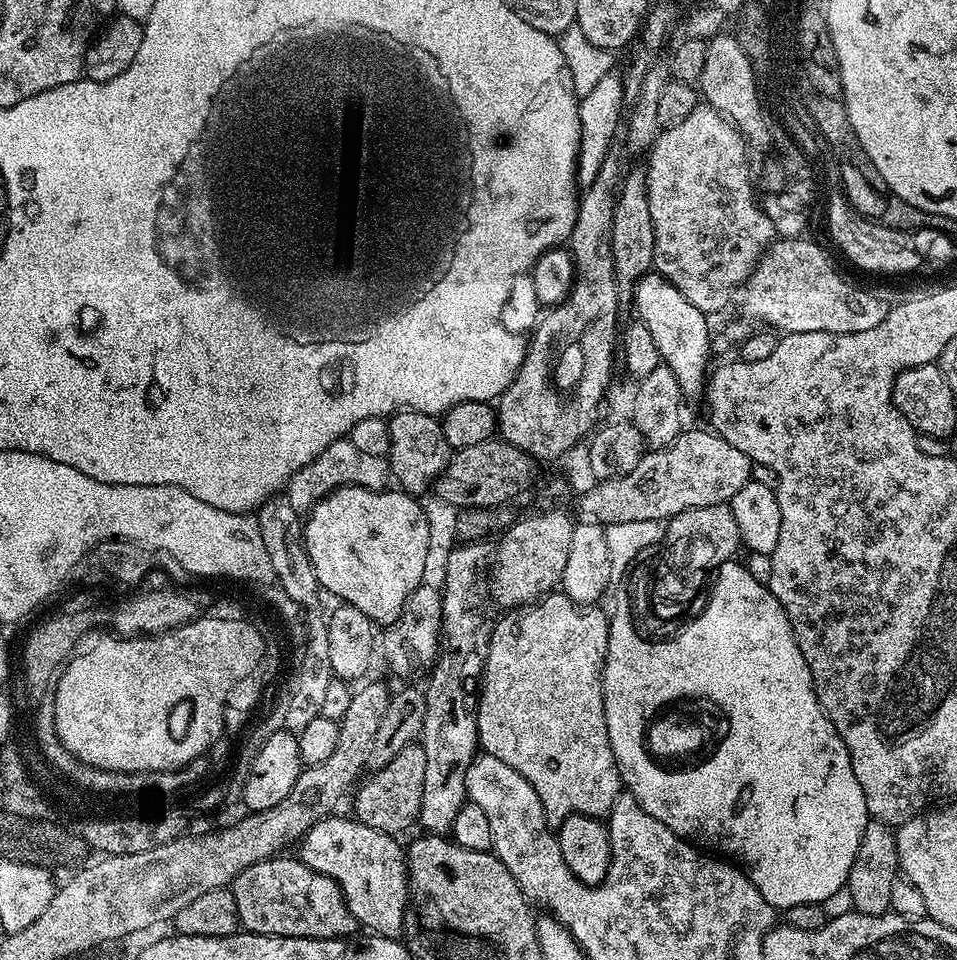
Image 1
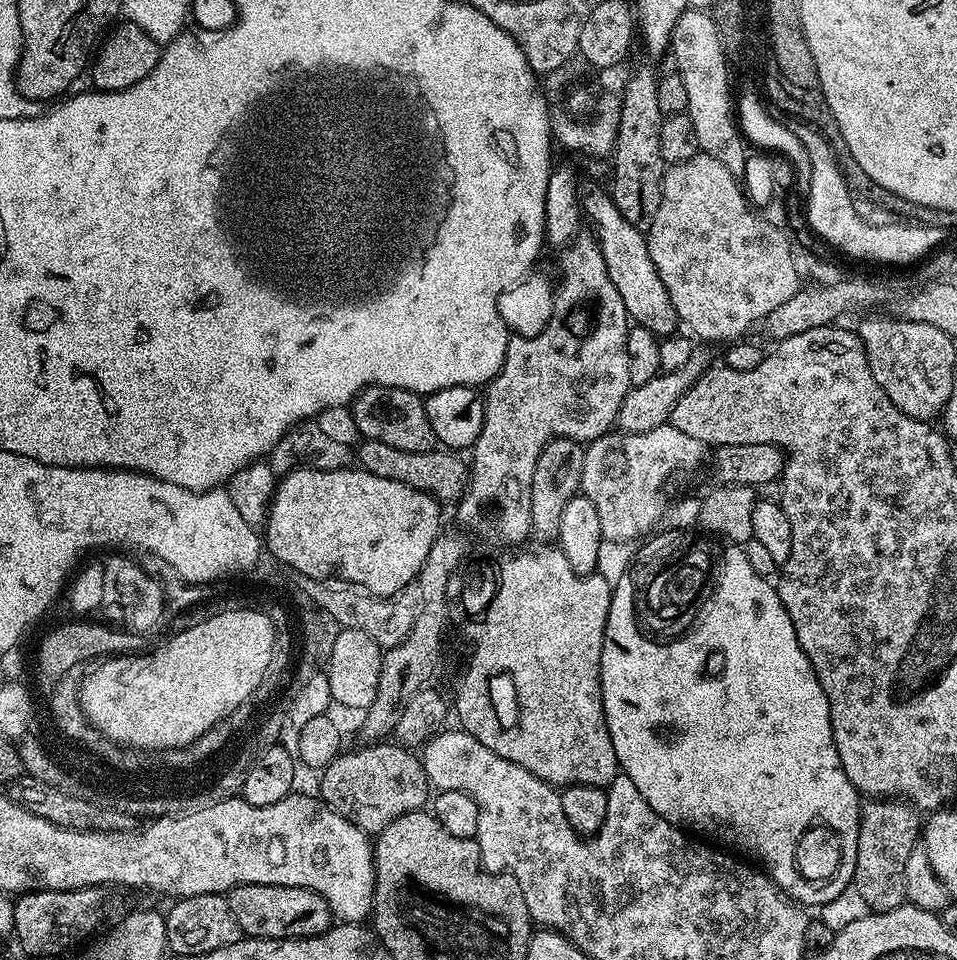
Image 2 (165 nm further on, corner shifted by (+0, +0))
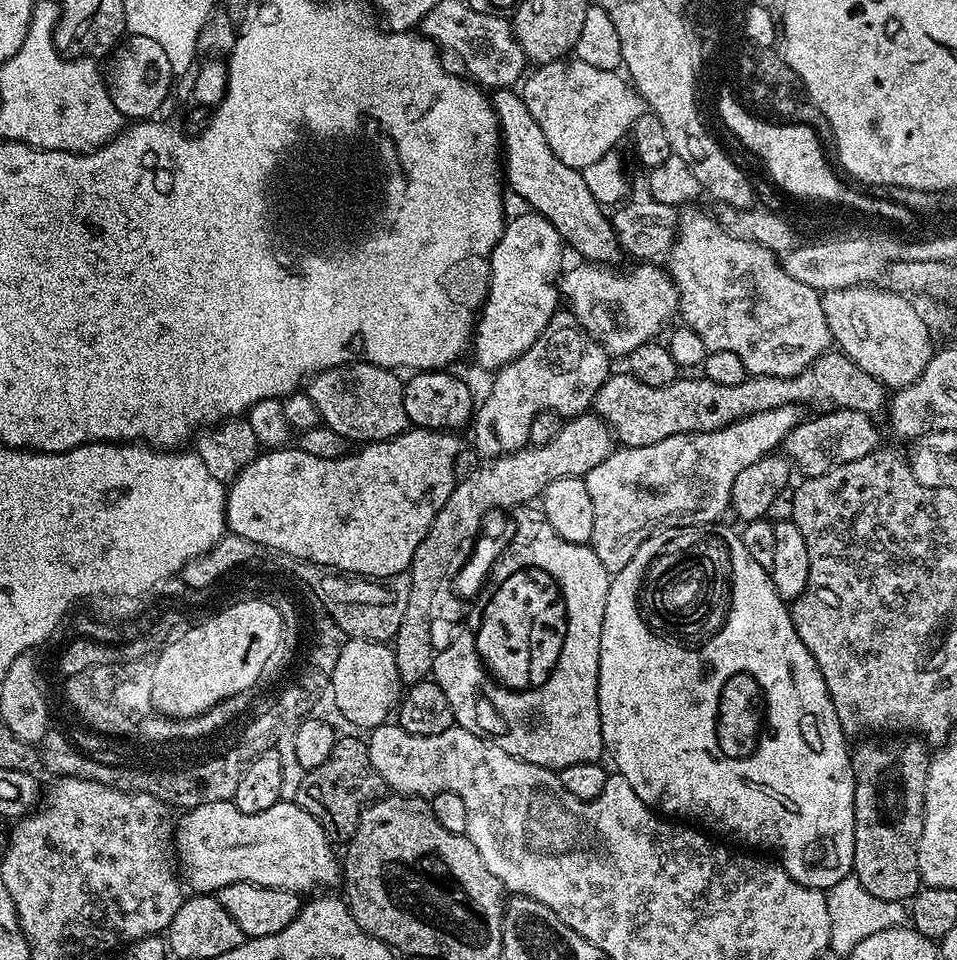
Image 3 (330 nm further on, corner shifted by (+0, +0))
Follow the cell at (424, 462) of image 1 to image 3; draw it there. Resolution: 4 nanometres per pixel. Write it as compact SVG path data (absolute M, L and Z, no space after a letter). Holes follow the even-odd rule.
M357 362L317 372L307 381L306 391L314 398L314 406L318 406L322 424L344 435L349 442L392 440L410 427L402 402L404 380L396 376L399 375L391 368Z

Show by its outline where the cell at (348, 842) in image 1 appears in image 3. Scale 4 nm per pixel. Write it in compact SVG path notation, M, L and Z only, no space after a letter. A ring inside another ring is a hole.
M231 800L206 802L206 806L187 809L181 816L184 817L181 820L179 817L174 828L174 856L183 883L189 889L192 887L193 893L215 894L222 886L250 882L263 888L281 888L287 892L305 894L311 888L332 890L335 884L337 887L341 883L342 864L338 852L332 849L333 841L314 817L291 800L279 800L270 806L270 810L262 810L262 814L242 814L242 810L238 810Z

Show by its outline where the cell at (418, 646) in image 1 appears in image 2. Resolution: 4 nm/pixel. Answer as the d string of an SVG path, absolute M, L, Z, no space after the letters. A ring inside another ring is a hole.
M306 576L304 581L298 585L298 588L303 595L310 597L317 606L323 608L325 614L335 620L340 628L357 628L366 634L370 634L370 638L374 638L374 642L378 642L381 650L387 650L401 644L410 634L410 630L416 621L416 615L420 613L420 586L416 582L407 584L395 596L374 596L370 590L366 590L366 586L358 586L354 582L339 578L314 581Z

